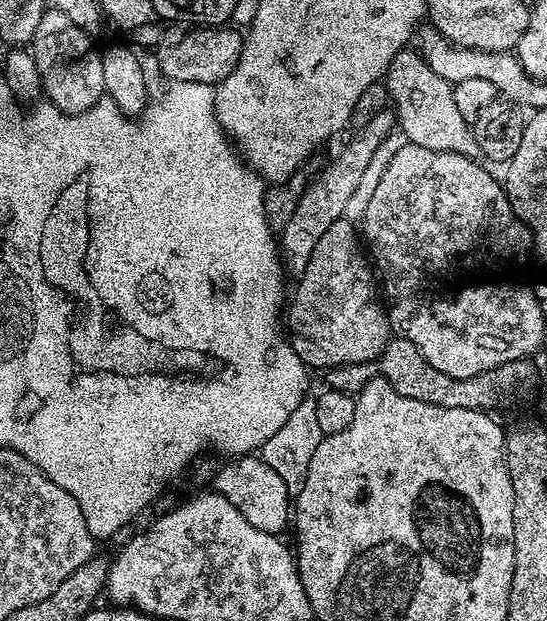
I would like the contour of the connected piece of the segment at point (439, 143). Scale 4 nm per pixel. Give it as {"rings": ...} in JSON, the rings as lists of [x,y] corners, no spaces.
{"rings":[[[403,50],[392,58],[389,70],[386,71],[384,83],[390,91],[390,104],[396,113],[396,124],[407,141],[416,146],[428,146],[430,150],[441,152],[455,152],[461,156],[477,157],[479,155],[478,144],[474,141],[474,133],[471,125],[464,118],[460,118],[460,110],[456,107],[454,97],[454,85],[449,84],[436,70],[428,66],[428,62],[417,51]]]}

